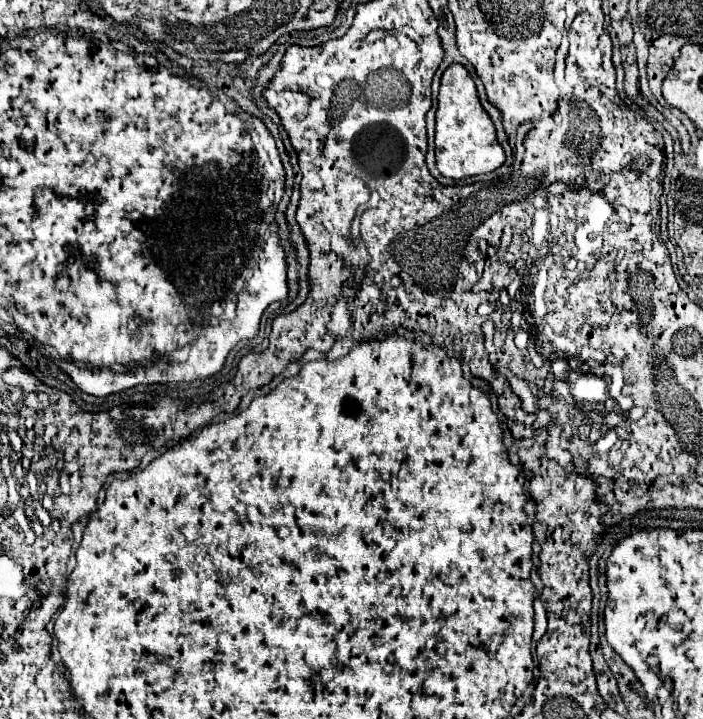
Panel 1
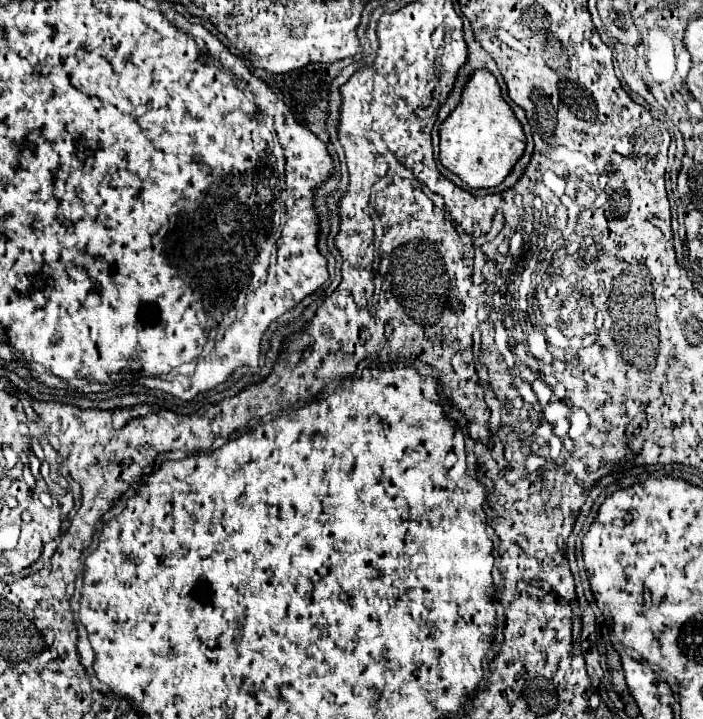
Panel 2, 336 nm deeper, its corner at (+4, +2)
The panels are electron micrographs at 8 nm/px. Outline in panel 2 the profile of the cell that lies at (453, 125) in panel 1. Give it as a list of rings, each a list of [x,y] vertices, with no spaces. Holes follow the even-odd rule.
[[[487,70],[471,72],[457,108],[441,122],[441,164],[471,188],[495,188],[511,172],[525,150],[525,134],[513,110],[501,96],[501,88]]]

